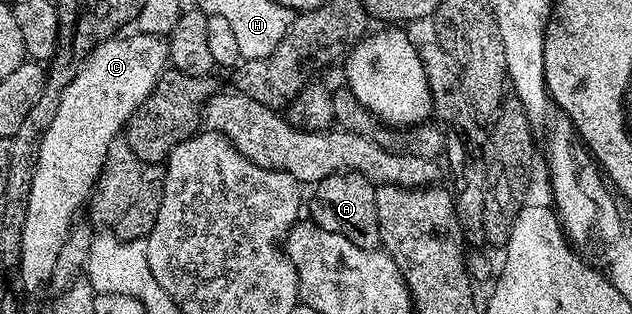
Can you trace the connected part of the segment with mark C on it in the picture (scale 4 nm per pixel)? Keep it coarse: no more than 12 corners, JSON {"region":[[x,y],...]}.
{"region":[[162,35],[99,44],[39,144],[26,295],[50,285],[72,210],[167,68]]}

